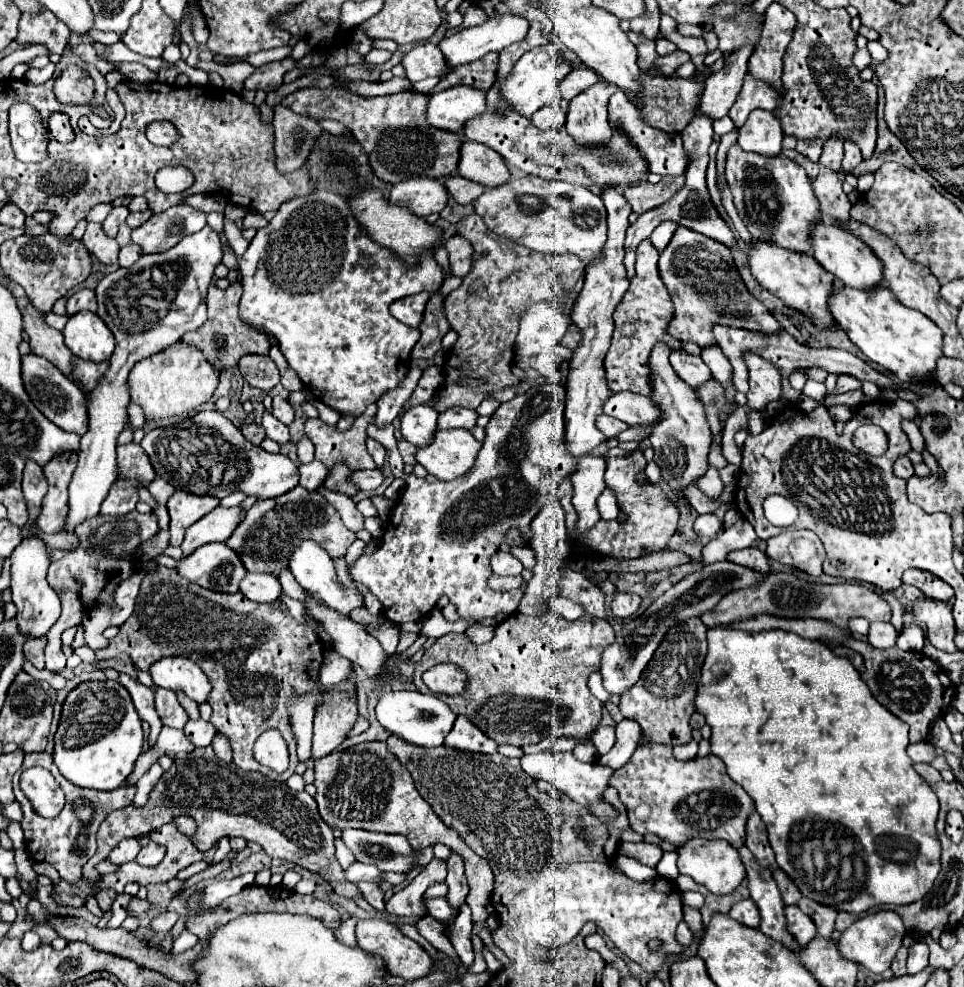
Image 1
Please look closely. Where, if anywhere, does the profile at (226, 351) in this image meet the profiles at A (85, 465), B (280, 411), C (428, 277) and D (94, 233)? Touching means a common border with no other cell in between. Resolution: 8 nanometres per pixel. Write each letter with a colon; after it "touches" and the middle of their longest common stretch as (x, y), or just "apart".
A: touches (207, 313)
B: apart
C: touches (238, 313)
D: apart

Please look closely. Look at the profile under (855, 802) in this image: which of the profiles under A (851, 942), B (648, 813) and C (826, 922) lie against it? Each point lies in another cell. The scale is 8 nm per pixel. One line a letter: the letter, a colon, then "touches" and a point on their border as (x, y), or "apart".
A: touches (874, 909)
B: touches (734, 780)
C: touches (821, 903)

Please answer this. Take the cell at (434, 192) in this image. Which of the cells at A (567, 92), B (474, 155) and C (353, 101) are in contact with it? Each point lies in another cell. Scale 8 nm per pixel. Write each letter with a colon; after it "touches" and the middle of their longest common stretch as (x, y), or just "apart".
A: apart
B: apart
C: touches (418, 176)

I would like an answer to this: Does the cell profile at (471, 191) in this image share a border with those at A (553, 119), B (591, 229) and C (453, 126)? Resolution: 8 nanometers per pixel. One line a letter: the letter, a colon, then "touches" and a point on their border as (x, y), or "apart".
A: apart
B: touches (478, 197)
C: apart

